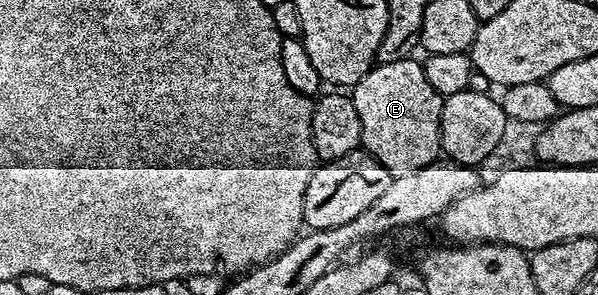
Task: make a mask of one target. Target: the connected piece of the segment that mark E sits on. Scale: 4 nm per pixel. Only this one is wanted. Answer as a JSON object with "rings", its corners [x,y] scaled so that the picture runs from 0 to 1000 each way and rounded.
{"rings":[[[684,193],[652,207],[651,214],[629,214],[599,275],[585,308],[592,342],[592,369],[599,369],[599,410],[605,410],[605,464],[602,468],[607,508],[620,536],[630,539],[637,559],[654,580],[657,597],[692,586],[712,559],[731,549],[736,508],[736,400],[739,397],[737,322],[712,275],[709,217],[701,197]]]}

